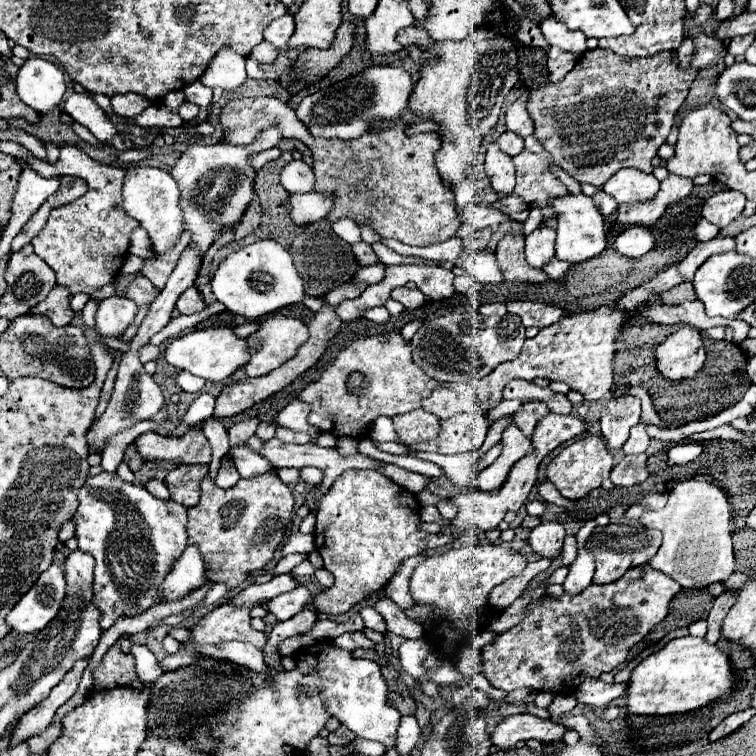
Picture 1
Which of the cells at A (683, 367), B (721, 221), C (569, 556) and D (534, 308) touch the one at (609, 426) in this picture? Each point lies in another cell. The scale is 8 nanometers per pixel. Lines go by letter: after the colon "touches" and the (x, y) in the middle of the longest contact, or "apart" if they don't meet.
A: apart
B: apart
C: apart
D: apart

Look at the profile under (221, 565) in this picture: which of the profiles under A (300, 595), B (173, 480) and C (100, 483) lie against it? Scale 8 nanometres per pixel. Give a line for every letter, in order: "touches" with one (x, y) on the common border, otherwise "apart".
A: apart
B: touches (200, 492)
C: touches (185, 526)

